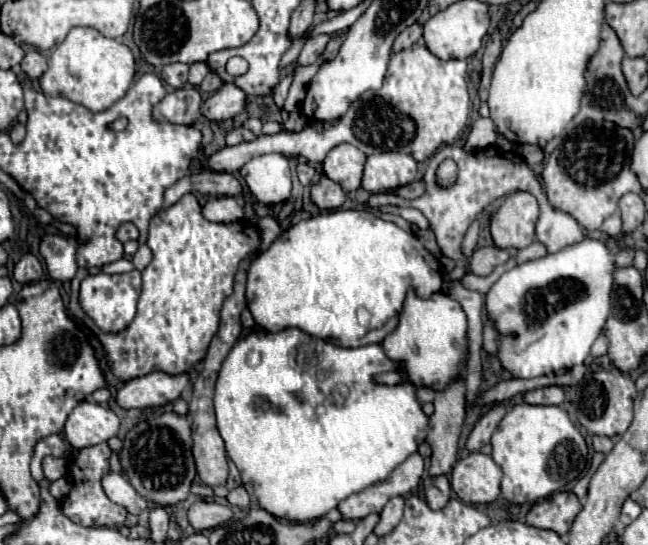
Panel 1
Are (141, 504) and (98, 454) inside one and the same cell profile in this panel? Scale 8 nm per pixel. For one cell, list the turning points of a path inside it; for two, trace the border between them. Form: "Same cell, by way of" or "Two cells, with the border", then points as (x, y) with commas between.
Two cells, with the border (112, 471), (103, 477), (103, 489), (107, 497), (117, 505), (122, 505), (127, 509), (130, 516)

